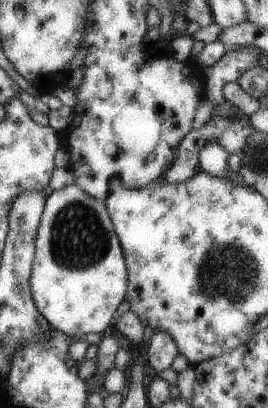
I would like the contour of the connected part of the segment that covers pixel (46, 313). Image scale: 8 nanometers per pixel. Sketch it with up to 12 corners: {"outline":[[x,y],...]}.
{"outline":[[49,193],[30,271],[35,308],[104,335],[125,298],[104,201]]}

